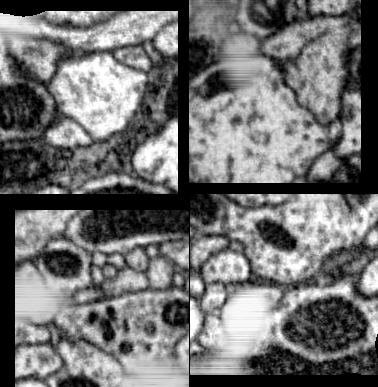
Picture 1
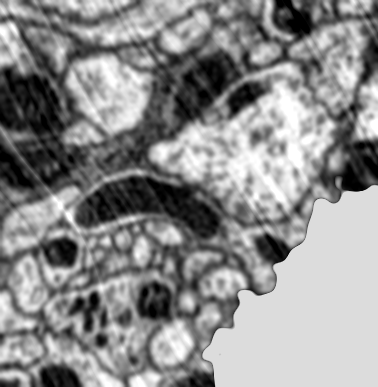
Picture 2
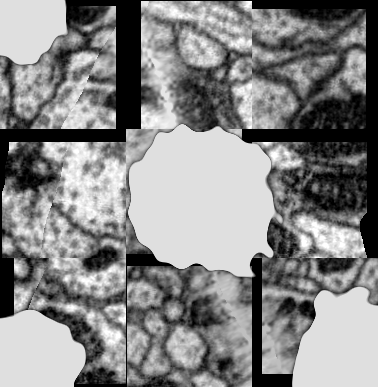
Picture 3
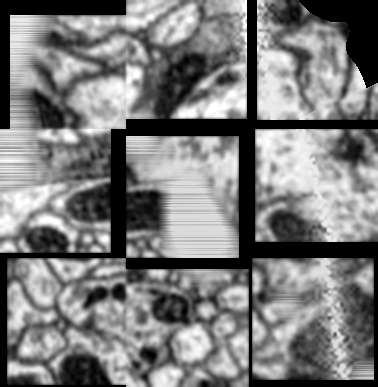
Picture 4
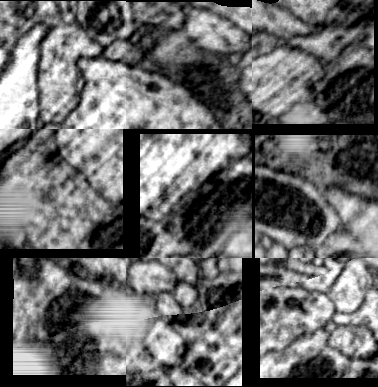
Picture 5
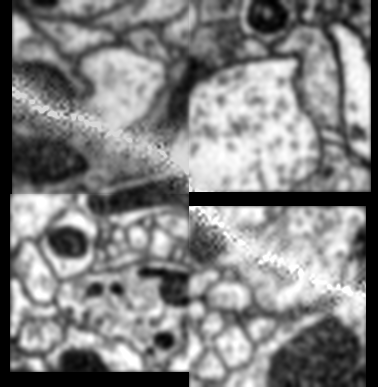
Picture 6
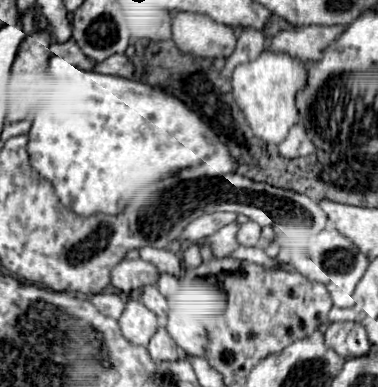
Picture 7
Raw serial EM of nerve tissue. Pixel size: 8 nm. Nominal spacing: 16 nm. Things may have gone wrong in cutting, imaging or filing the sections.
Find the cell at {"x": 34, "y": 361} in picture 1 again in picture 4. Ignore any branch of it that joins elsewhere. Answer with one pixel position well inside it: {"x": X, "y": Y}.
{"x": 43, "y": 344}

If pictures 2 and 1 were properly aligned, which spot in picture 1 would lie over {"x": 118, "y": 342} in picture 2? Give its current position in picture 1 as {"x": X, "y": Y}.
{"x": 145, "y": 349}

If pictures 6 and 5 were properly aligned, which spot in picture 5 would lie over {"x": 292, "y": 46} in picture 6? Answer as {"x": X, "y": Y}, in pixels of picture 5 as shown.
{"x": 81, "y": 47}

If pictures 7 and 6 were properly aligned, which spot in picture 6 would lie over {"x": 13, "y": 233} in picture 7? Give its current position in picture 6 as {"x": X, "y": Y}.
{"x": 330, "y": 239}

